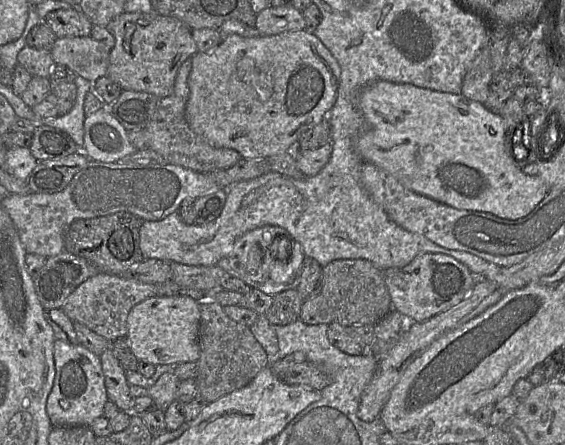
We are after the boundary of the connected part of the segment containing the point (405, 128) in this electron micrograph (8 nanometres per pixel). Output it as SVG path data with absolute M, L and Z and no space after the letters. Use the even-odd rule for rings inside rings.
M378 81L365 87L359 98L364 125L354 147L365 163L394 176L405 188L456 209L481 211L517 220L529 215L549 192L536 175L527 175L514 160L506 144L505 122L477 101L417 87L409 83Z

